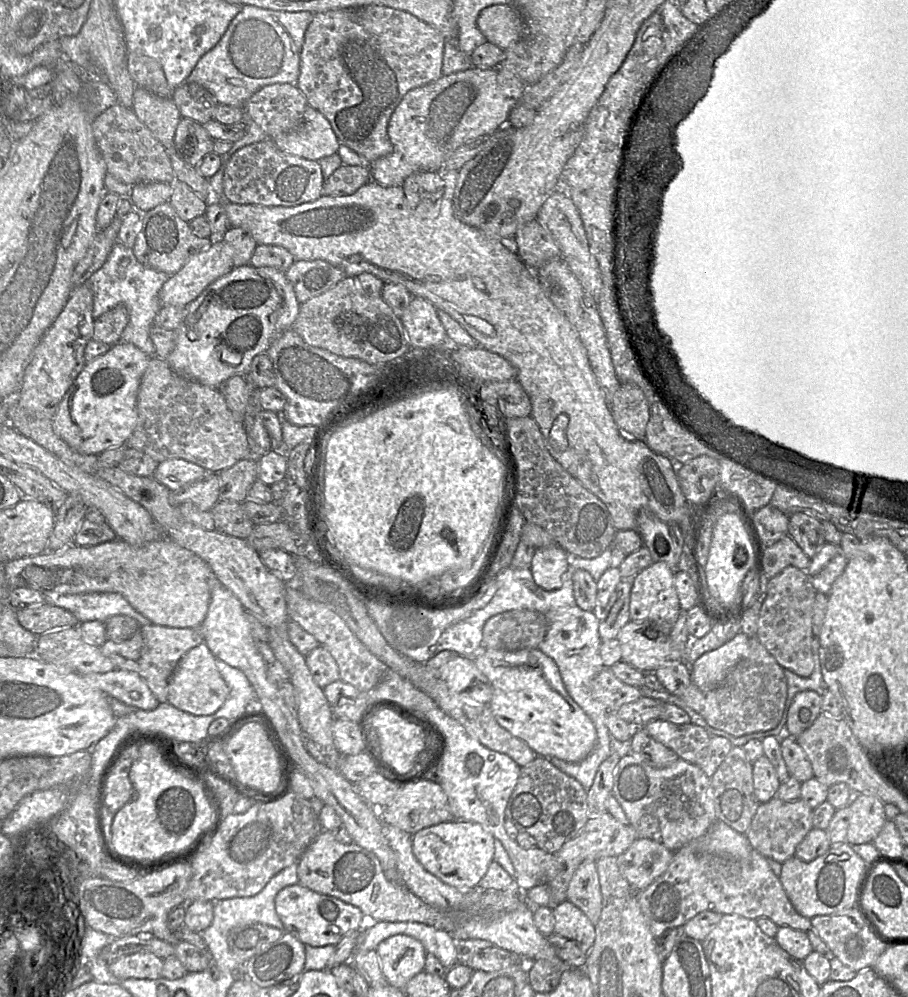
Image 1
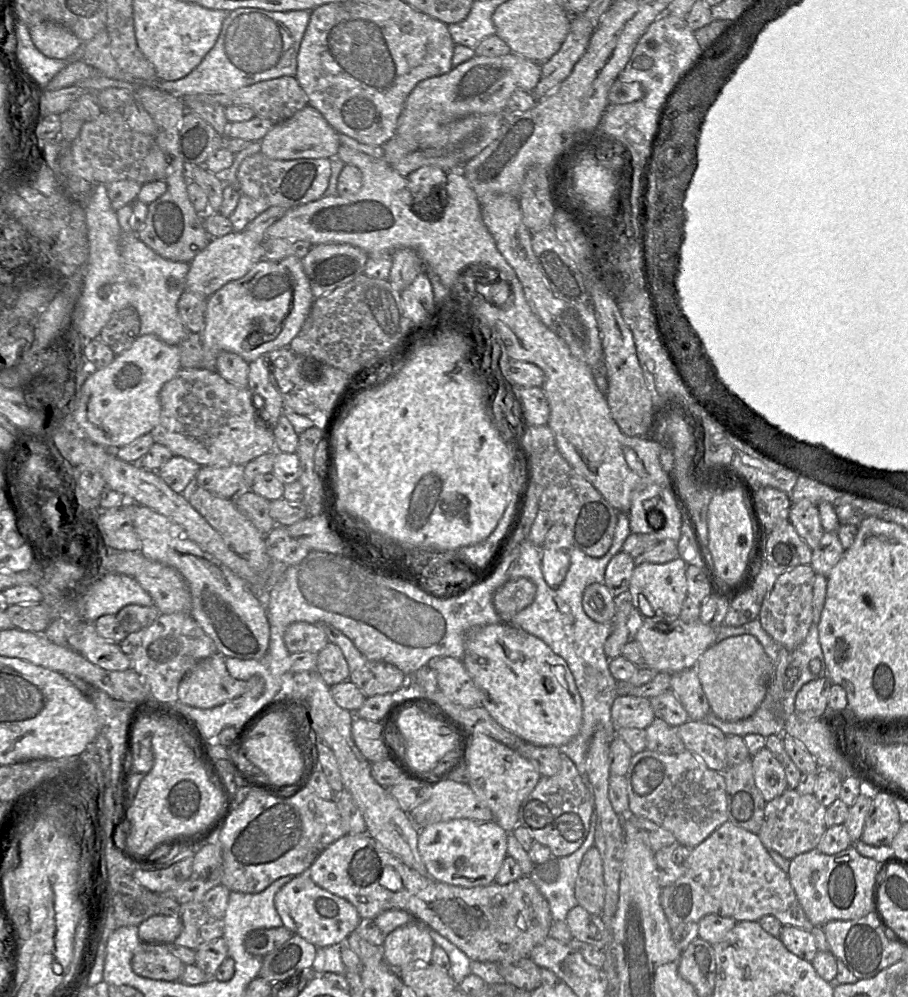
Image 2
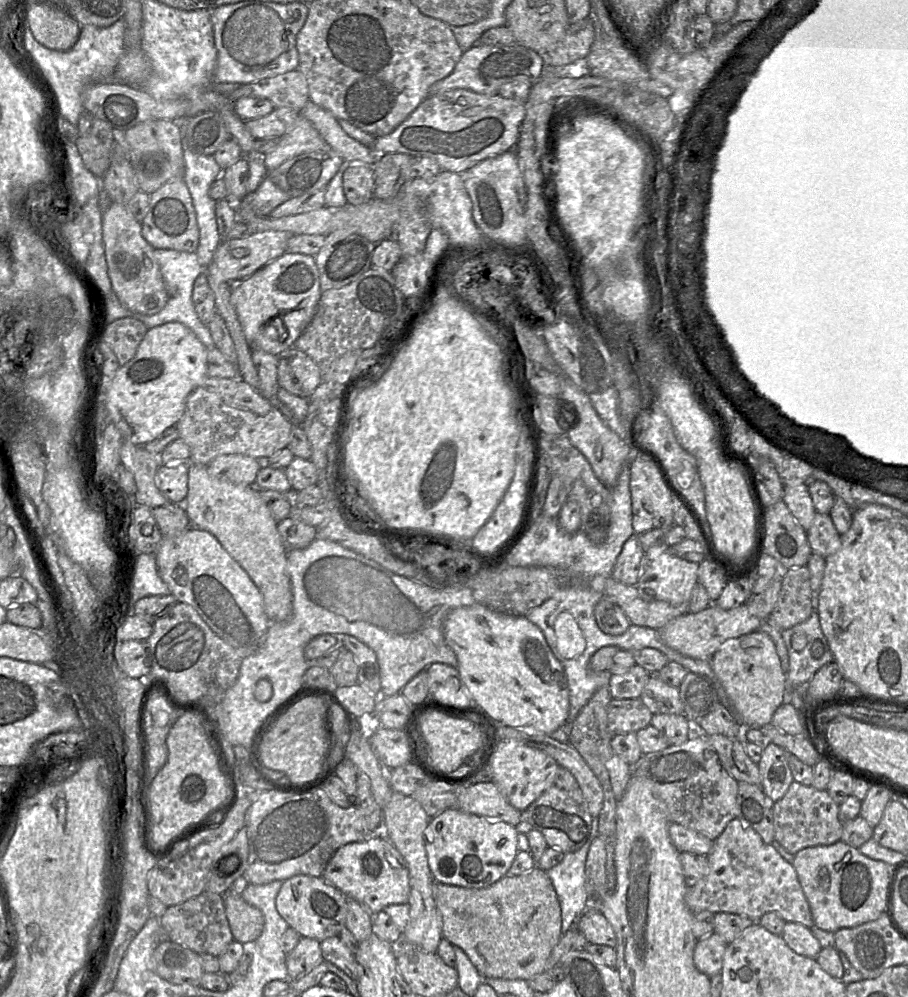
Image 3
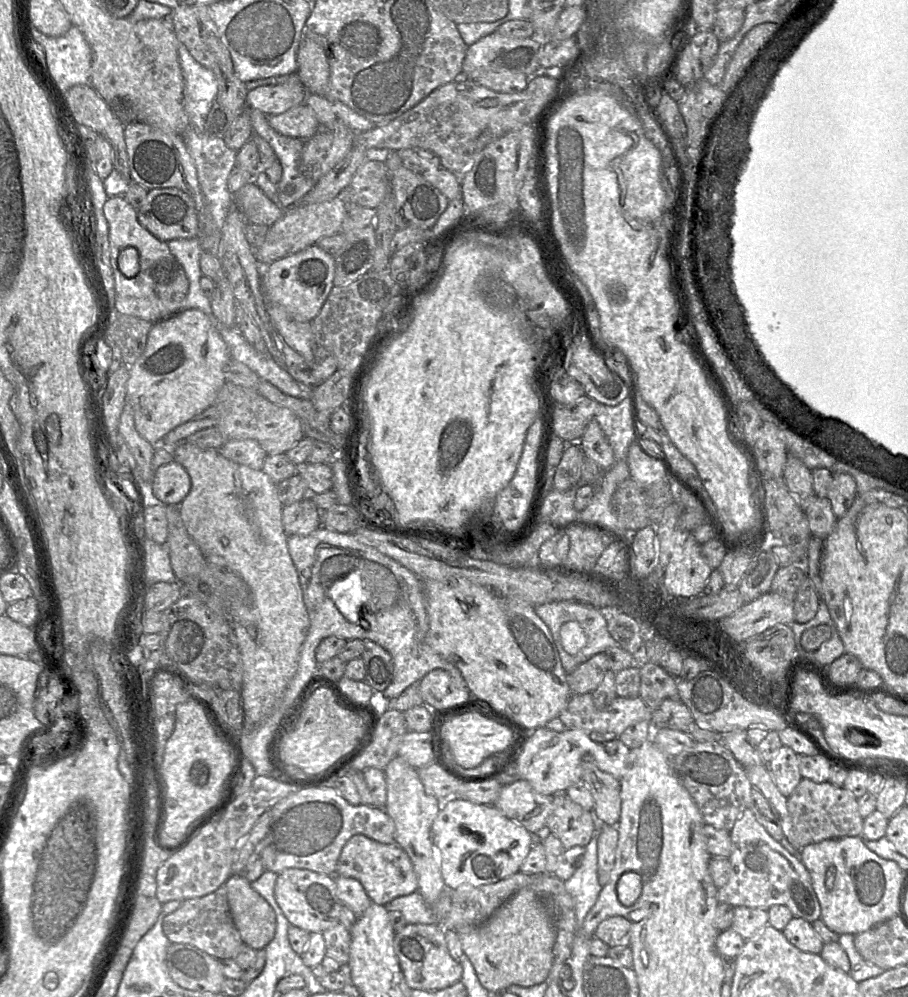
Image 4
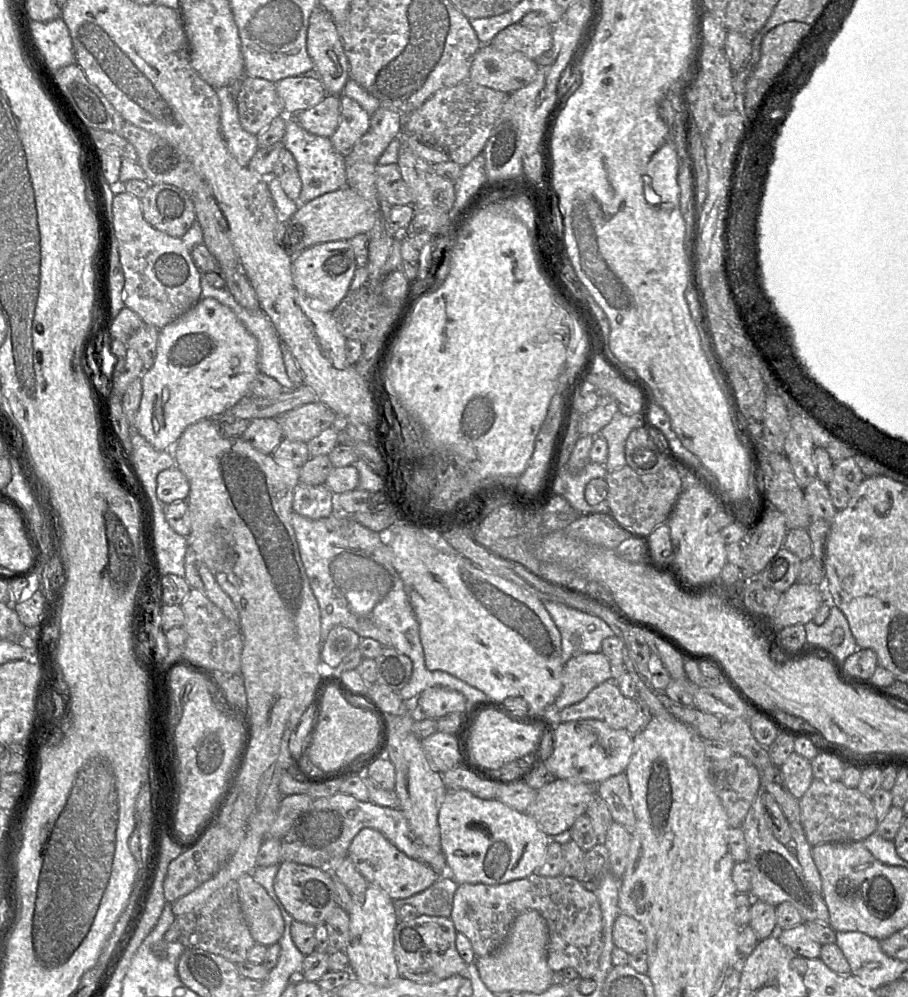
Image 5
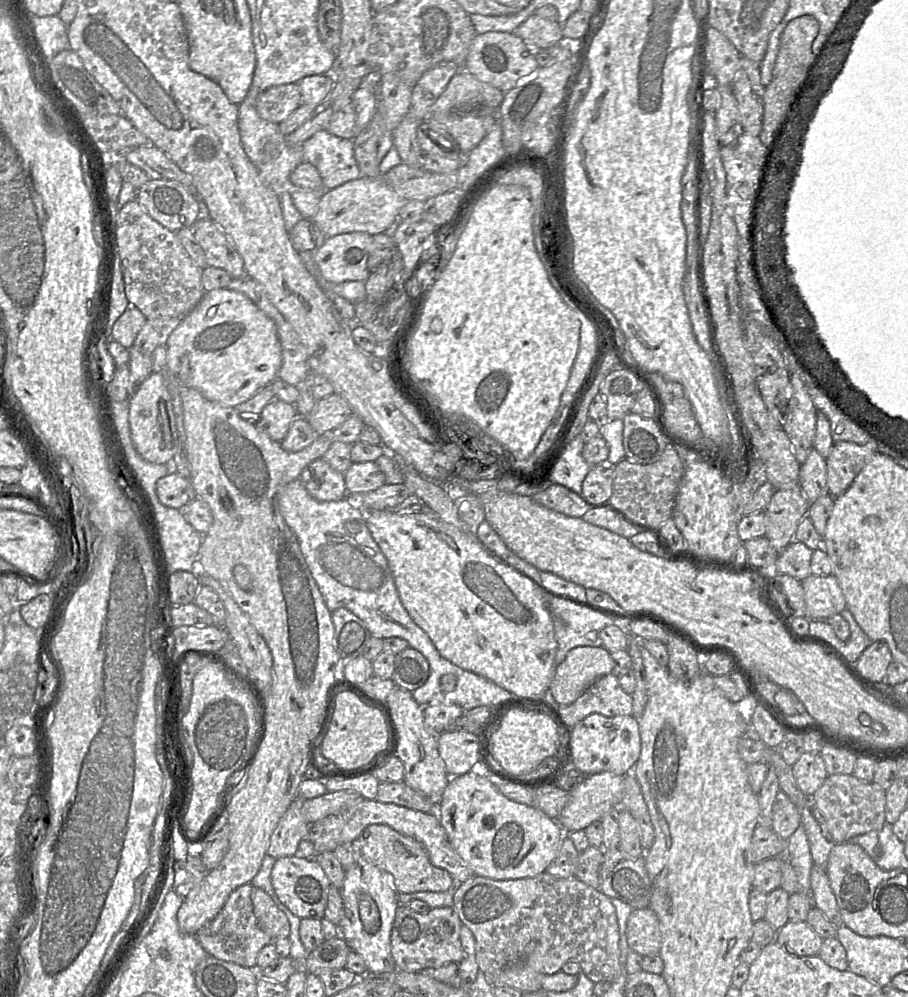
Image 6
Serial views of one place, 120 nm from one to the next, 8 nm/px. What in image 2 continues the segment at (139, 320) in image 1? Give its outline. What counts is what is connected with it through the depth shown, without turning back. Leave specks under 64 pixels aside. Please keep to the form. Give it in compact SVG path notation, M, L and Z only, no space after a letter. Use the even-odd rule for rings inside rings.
M97 183L94 187L92 197L85 207L85 221L87 227L87 239L89 257L84 268L84 284L81 294L77 297L80 303L80 316L77 320L77 329L84 341L96 339L102 328L108 323L111 316L124 308L134 308L140 319L140 336L153 334L161 341L169 345L178 345L188 337L190 332L186 329L179 316L177 304L185 289L185 281L189 272L190 263L176 262L165 259L154 252L137 236L137 232L122 232L116 211L112 208L108 196L106 184ZM170 278L178 281L176 288L168 286Z

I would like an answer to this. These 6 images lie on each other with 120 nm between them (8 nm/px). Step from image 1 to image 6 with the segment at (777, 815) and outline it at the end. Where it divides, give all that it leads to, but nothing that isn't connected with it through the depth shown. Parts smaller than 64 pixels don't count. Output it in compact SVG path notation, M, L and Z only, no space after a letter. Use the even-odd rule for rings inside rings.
M834 774L827 777L813 796L809 796L806 806L811 807L822 831L828 839L834 844L839 844L848 842L858 835L879 831L883 828L885 824L885 792L880 786L872 782L863 782L854 775Z

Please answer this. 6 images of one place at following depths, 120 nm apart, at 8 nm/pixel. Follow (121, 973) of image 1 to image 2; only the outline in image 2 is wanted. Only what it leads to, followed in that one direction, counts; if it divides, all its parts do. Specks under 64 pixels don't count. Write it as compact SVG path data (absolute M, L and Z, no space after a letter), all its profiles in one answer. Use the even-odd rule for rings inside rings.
M141 943L131 965L137 975L162 981L179 981L185 968L164 943Z

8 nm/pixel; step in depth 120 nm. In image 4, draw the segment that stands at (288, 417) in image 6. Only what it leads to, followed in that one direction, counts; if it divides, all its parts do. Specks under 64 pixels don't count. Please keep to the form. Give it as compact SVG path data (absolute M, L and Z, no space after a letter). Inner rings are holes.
M252 439L228 440L219 451L225 458L254 470L262 470L267 457L265 450Z

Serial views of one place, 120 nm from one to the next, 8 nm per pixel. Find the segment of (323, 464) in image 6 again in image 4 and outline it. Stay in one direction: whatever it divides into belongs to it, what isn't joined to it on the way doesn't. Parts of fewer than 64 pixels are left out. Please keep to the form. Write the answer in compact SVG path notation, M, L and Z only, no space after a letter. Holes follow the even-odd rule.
M307 496L304 499L290 505L282 510L282 524L287 536L305 536L321 527L321 511Z

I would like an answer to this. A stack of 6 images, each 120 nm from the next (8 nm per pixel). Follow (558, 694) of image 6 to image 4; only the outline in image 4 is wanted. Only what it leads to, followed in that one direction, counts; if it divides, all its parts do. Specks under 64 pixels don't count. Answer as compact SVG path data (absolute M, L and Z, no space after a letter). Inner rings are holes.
M598 653L580 664L572 673L567 674L572 695L592 693L609 670L609 661L605 653Z

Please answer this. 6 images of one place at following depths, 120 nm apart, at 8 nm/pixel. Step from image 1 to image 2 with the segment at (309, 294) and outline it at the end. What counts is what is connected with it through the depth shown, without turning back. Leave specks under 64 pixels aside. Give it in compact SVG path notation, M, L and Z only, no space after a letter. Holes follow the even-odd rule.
M349 244L313 246L302 258L313 297L318 299L363 274L369 255Z

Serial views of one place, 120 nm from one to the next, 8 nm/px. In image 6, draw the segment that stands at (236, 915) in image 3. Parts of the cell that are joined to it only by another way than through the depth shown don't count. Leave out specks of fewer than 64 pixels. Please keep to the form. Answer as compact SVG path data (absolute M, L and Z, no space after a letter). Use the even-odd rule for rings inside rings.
M253 887L252 903L254 914L261 929L273 940L288 938L290 923L285 913L263 889Z

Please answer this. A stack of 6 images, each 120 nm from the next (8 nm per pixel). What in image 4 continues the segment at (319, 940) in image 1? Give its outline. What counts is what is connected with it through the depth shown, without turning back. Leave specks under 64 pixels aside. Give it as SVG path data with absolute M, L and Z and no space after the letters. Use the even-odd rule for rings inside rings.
M300 868L286 869L277 875L274 896L289 923L309 933L323 933L340 922L342 902L332 875Z

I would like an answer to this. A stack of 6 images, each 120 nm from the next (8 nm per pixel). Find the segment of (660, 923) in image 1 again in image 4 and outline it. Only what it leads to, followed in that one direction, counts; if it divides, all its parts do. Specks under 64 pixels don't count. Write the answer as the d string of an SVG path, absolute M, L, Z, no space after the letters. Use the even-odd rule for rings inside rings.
M750 808L736 821L730 835L733 852L728 858L733 870L728 882L718 889L719 903L765 910L774 905L784 905L793 917L809 923L821 918L821 907L810 874L799 856L792 855L776 841L757 821Z

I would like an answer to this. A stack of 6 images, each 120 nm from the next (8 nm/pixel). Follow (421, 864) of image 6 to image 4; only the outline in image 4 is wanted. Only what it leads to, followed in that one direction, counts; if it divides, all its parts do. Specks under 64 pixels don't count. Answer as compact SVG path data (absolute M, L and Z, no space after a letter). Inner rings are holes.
M363 834L353 835L343 846L337 861L335 875L354 878L364 887L373 903L385 905L393 899L418 890L418 879L408 854L397 844L384 844Z

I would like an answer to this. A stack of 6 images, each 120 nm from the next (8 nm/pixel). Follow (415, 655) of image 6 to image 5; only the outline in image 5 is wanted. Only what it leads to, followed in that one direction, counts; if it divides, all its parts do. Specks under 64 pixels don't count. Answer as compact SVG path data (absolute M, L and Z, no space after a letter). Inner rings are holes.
M384 647L382 653L375 659L376 683L399 692L411 679L413 664L411 659L398 650Z

